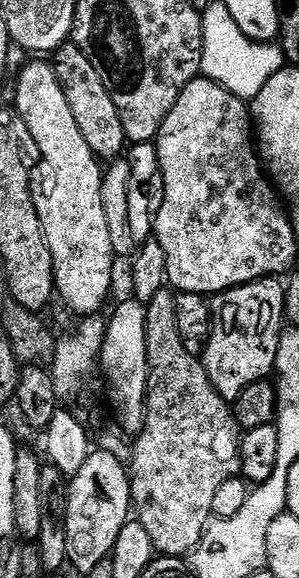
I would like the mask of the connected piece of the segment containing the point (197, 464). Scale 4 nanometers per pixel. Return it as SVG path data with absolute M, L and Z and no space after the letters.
M162 289L152 296L150 302L145 303L146 323L144 324L144 336L146 337L146 359L150 375L148 376L148 388L146 389L146 419L142 425L142 430L133 439L130 457L128 459L128 469L130 471L130 500L132 503L133 517L140 524L144 524L145 531L148 532L149 539L152 540L155 551L163 557L185 557L193 555L194 550L200 544L202 533L212 521L212 500L219 490L220 484L229 478L237 478L241 475L242 465L240 464L240 427L234 420L234 412L231 403L222 399L220 392L208 380L208 372L202 366L202 360L199 355L188 352L184 348L184 343L180 341L180 328L176 328L176 300L174 294L169 289Z

